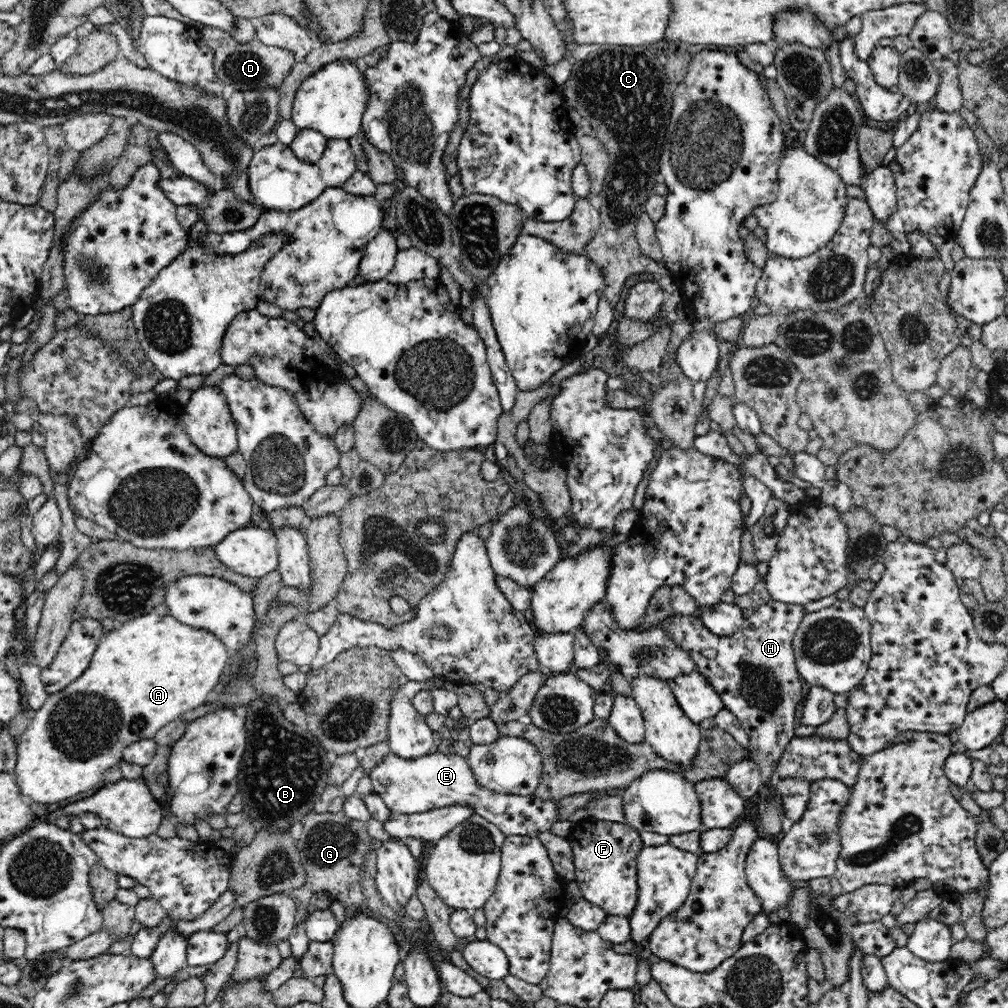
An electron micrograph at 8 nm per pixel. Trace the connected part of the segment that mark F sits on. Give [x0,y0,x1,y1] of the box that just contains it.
[567,816,644,917]

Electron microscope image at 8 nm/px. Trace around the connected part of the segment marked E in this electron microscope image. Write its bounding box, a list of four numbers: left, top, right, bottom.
[368,749,560,837]

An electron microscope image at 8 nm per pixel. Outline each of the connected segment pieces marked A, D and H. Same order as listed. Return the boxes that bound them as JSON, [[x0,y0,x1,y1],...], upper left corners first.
[[13,612,231,804],[201,25,296,91],[662,600,806,790]]

